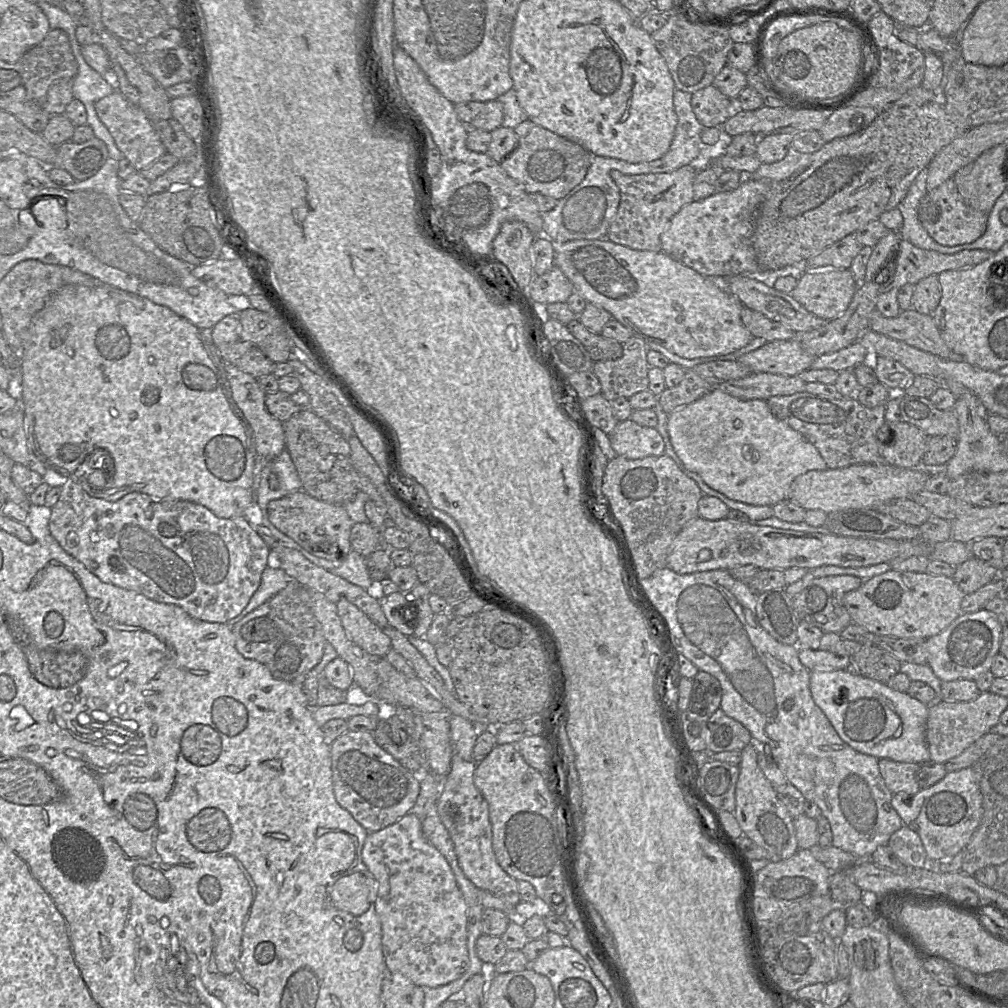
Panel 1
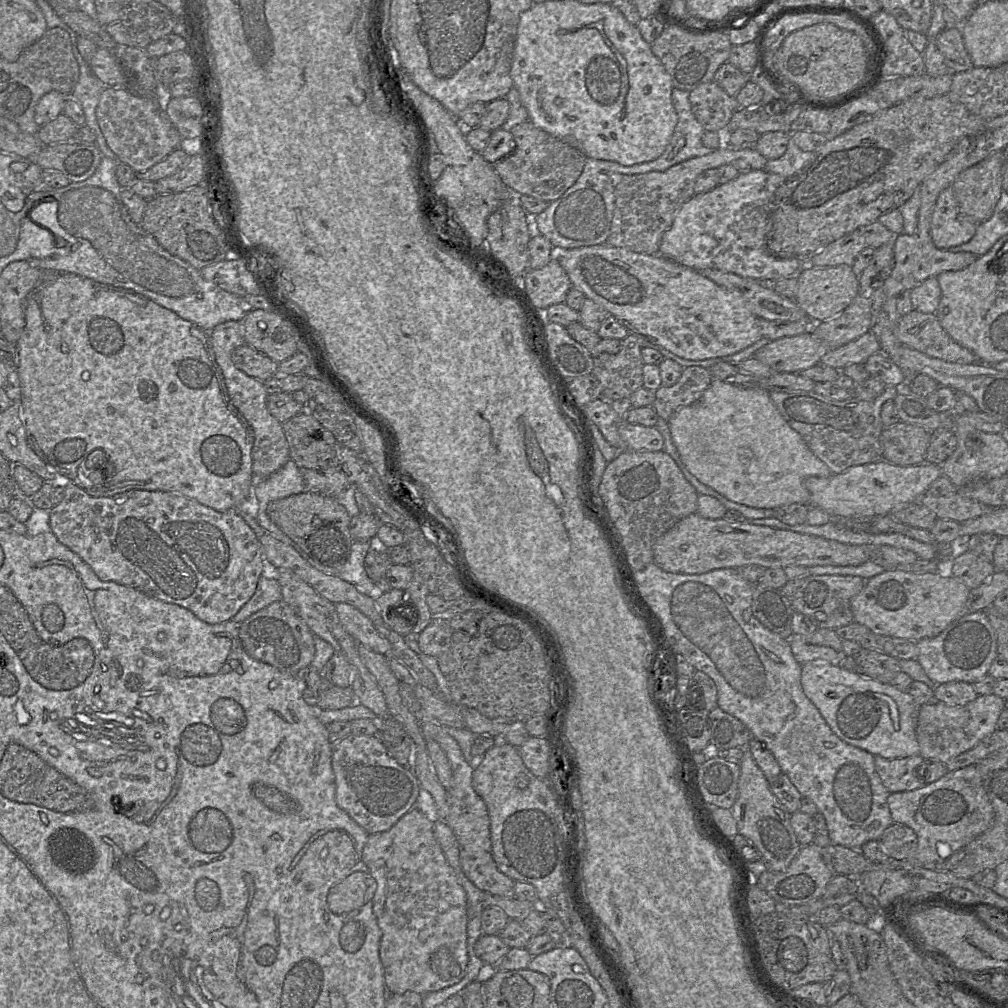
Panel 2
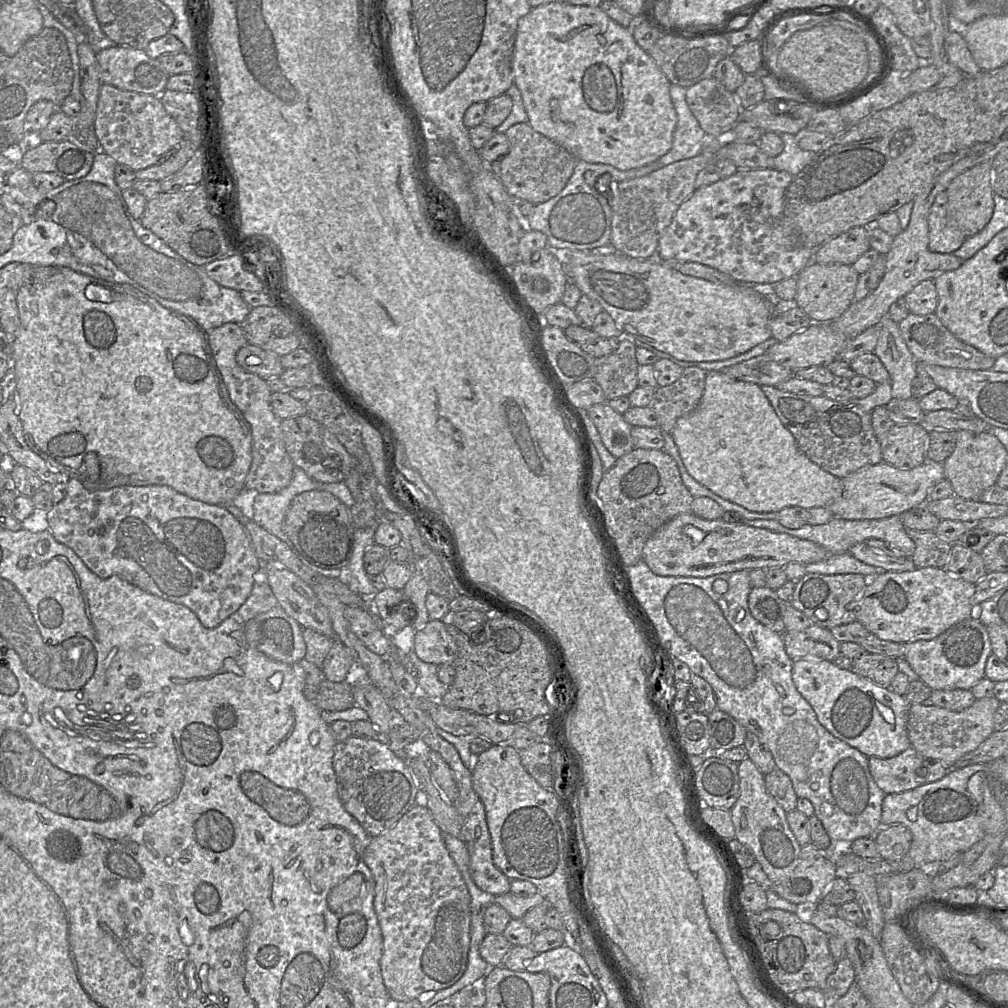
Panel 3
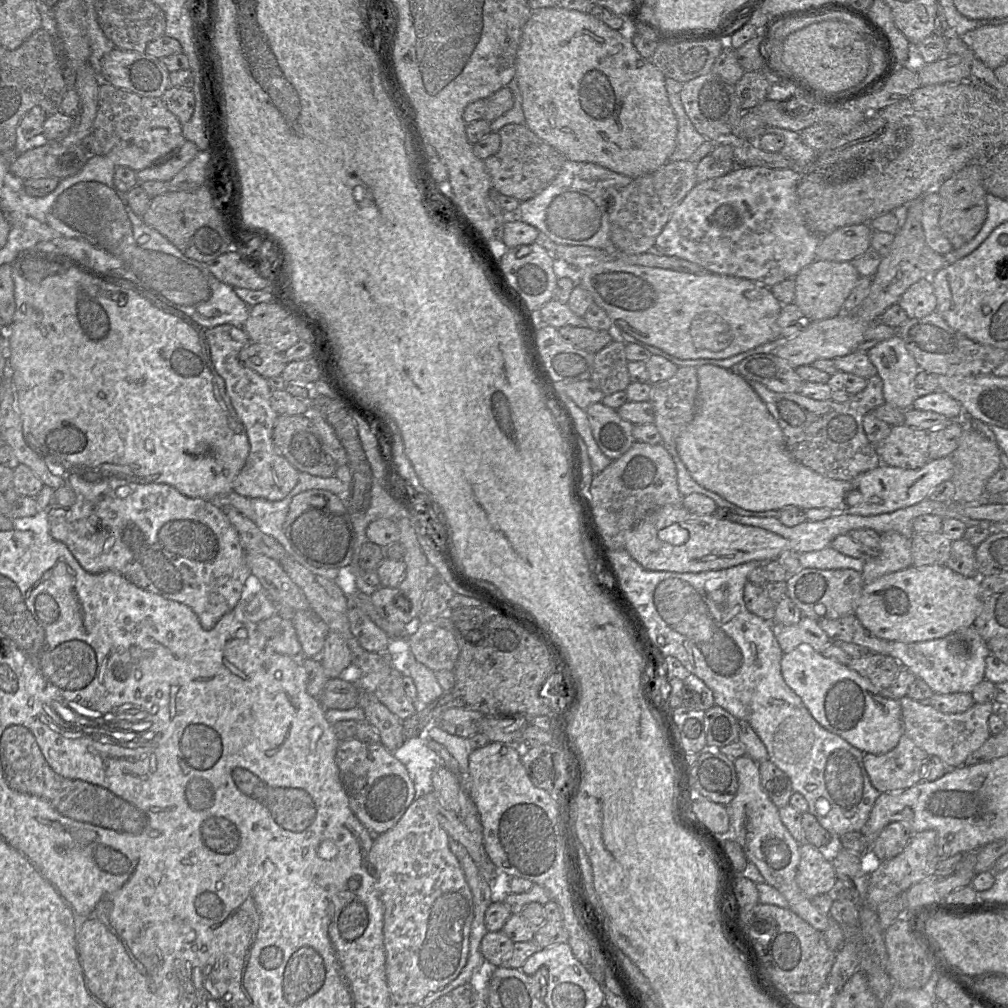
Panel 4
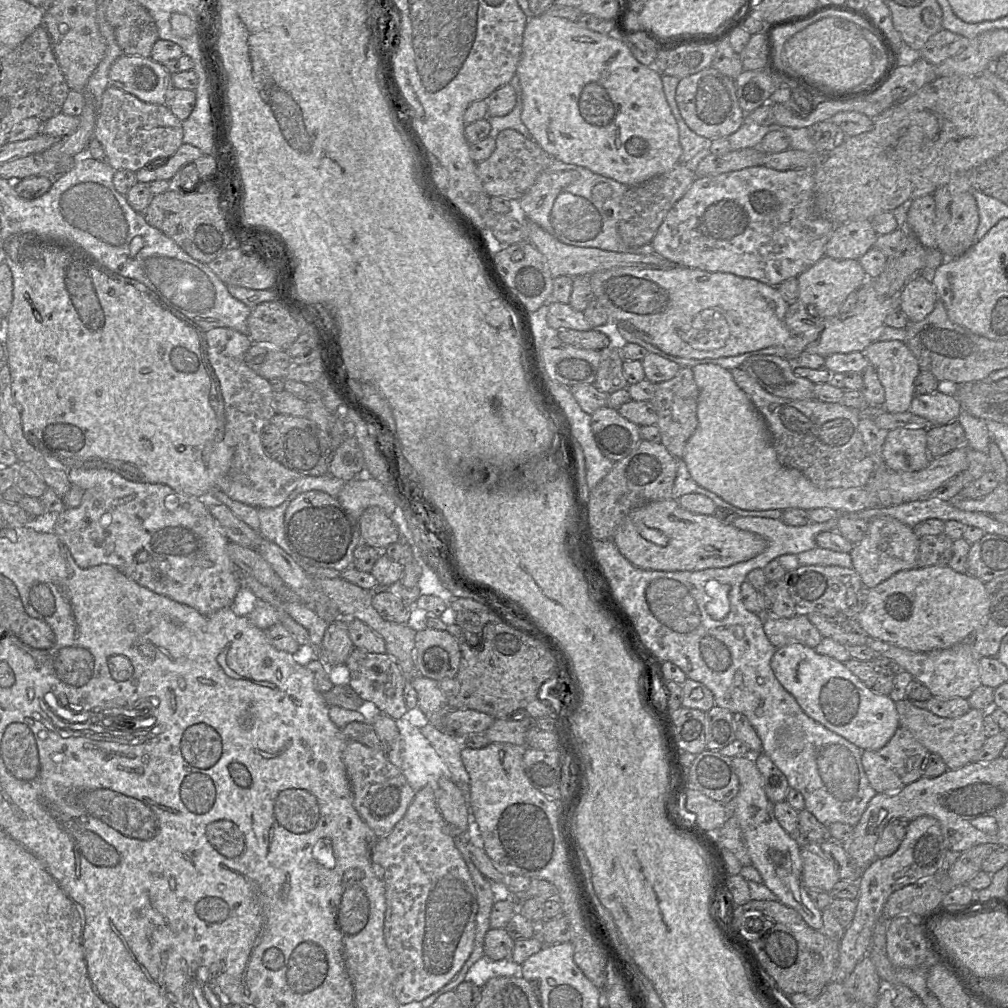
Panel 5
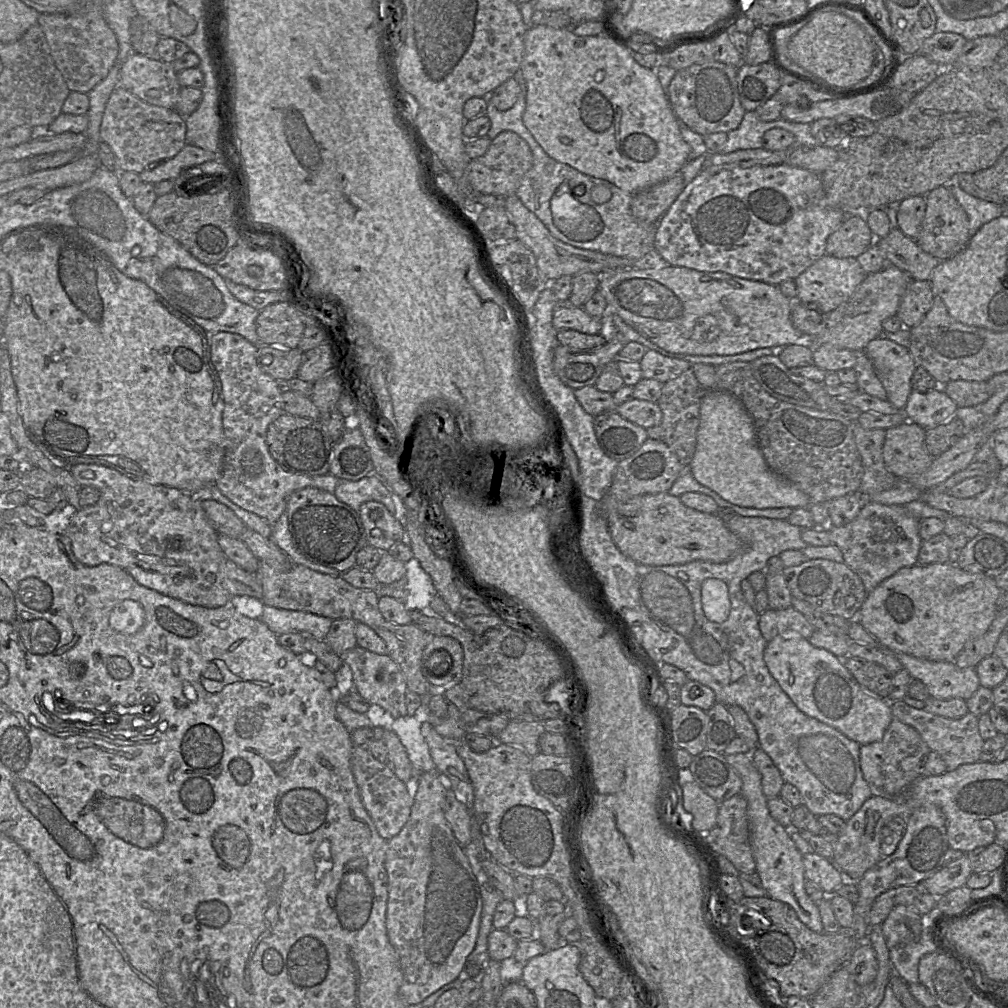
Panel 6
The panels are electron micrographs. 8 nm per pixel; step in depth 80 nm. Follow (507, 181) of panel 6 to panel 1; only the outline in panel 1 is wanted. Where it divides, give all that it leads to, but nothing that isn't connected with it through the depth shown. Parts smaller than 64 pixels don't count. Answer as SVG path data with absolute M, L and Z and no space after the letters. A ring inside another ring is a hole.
M525 120L514 128L518 144L500 163L509 177L523 185L527 193L540 193L560 200L584 179L592 155L582 146L535 123Z

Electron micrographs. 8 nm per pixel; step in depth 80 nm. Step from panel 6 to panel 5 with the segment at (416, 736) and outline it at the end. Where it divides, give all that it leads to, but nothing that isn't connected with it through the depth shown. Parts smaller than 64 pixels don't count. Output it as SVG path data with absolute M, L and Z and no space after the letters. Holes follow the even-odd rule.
M416 706L395 721L401 738L401 770L415 793L427 785L435 785L441 777L450 778L450 771L446 763L421 733L421 728L428 724L423 712Z

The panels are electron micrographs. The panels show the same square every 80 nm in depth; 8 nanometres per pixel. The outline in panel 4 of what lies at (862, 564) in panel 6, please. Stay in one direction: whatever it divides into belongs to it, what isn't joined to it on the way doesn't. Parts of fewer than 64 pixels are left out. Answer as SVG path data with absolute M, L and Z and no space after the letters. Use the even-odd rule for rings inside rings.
M895 531L880 534L877 555L866 559L861 575L864 583L912 566L911 539Z

